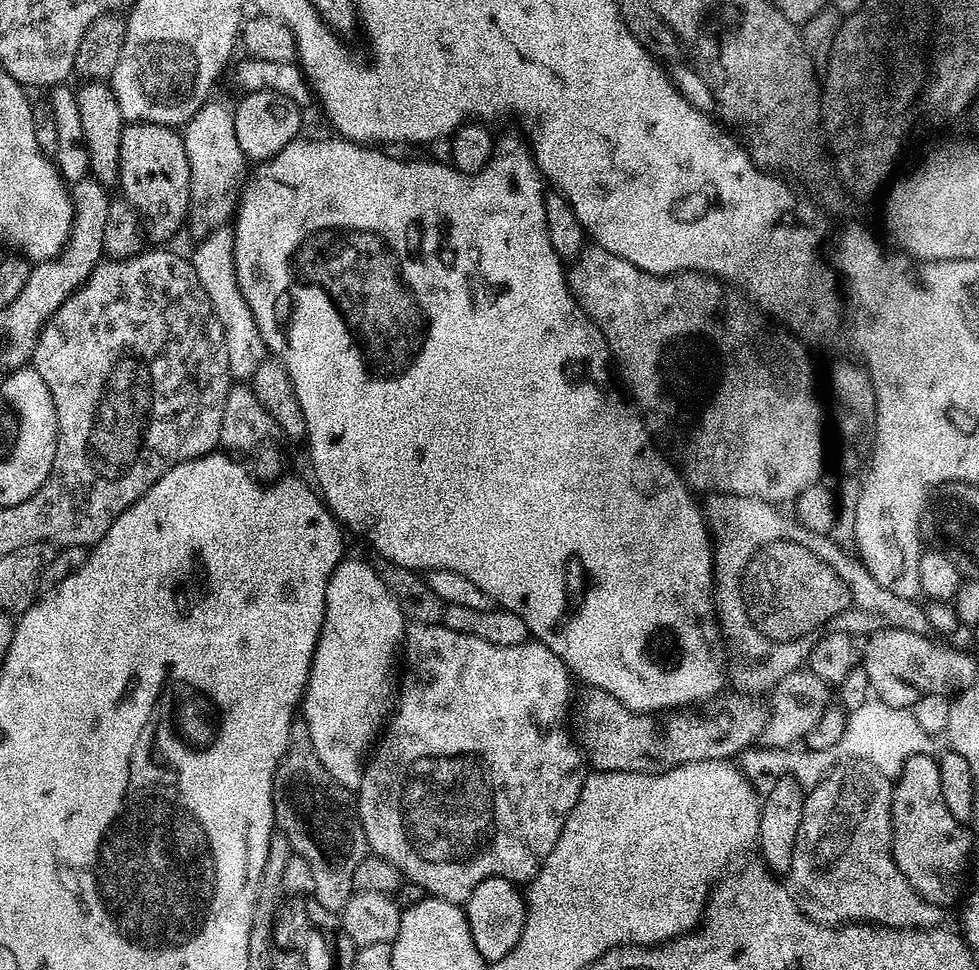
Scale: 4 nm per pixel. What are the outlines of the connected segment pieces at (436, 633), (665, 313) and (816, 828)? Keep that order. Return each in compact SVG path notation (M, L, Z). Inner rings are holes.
M409 623L406 639L402 644L402 660L398 703L387 721L386 731L379 737L370 759L365 763L364 777L355 797L356 810L360 814L362 830L366 834L371 855L386 858L386 862L393 864L407 883L409 880L410 883L425 888L423 891L427 895L461 906L467 905L470 894L474 894L474 886L478 886L478 882L486 878L497 876L513 882L531 881L540 871L550 850L554 850L554 842L558 842L566 818L579 802L586 775L586 757L574 743L569 725L568 728L564 725L564 719L567 716L569 719L570 701L573 699L573 681L568 667L564 665L562 658L558 658L558 654L554 654L554 650L538 640L529 639L518 646L494 646L494 642L486 642L486 638L458 634L458 630L450 630L443 623Z
M585 246L567 265L566 275L572 296L580 303L583 312L596 323L598 330L602 330L608 343L611 363L615 371L616 368L620 371L625 384L623 387L640 409L653 441L671 457L693 489L705 488L708 494L753 496L773 502L792 502L798 494L802 494L802 490L806 490L806 486L821 483L823 476L820 475L824 472L824 404L820 401L819 390L816 389L812 356L804 352L805 345L795 335L767 328L764 325L765 317L759 311L752 310L752 313L748 313L744 309L745 301L735 291L729 290L715 276L703 272L674 272L670 276L655 276L646 270L638 270L638 266L626 262L626 258L618 258L618 254L610 254L610 250Z
M848 762L833 769L803 797L802 826L790 869L791 887L801 897L804 895L808 899L803 901L802 911L817 924L843 926L867 922L882 928L934 928L943 921L940 919L945 909L939 904L923 900L908 885L907 878L892 860L893 787L893 781L883 776L878 769L859 762Z

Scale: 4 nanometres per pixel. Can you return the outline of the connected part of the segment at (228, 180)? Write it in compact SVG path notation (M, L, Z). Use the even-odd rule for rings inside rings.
M209 100L205 103L198 114L185 124L182 135L190 169L186 230L199 242L216 228L223 227L235 215L240 181L245 179L248 162L238 146L233 109L222 102Z

